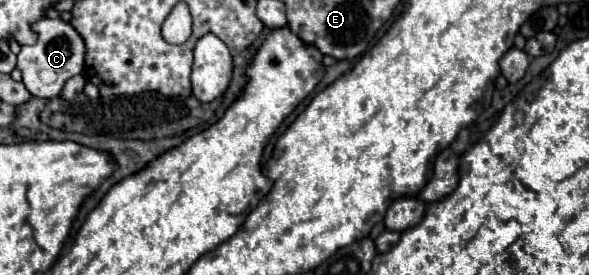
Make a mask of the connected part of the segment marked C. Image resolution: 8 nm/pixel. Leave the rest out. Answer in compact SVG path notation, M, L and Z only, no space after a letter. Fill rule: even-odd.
M39 20L33 30L37 32L37 42L33 46L23 46L17 56L17 68L23 74L25 88L37 98L53 98L59 96L65 82L75 74L83 72L83 62L87 54L87 46L81 34L65 20Z

